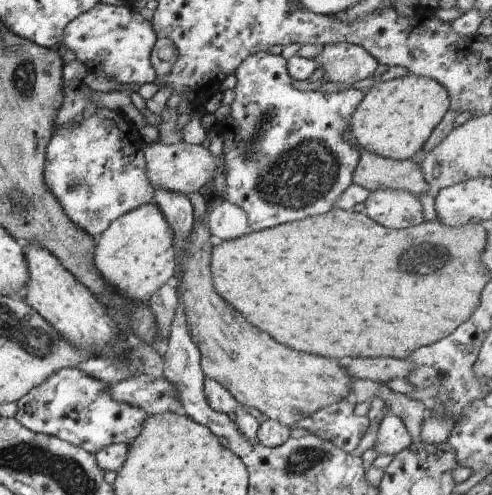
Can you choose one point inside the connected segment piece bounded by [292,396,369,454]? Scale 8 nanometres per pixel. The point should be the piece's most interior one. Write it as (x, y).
(337, 423)

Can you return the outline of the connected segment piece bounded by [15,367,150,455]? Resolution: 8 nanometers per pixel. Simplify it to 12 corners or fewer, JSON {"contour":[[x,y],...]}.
{"contour":[[76,367],[20,397],[15,419],[93,455],[150,416]]}

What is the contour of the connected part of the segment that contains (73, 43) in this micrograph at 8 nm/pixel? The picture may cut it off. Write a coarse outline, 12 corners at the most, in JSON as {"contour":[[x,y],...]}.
{"contour":[[100,1],[61,43],[120,84],[156,82],[151,21]]}

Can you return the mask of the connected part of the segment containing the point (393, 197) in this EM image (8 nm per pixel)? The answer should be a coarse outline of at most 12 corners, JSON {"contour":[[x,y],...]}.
{"contour":[[375,190],[364,212],[385,227],[423,221],[420,198],[408,190]]}

